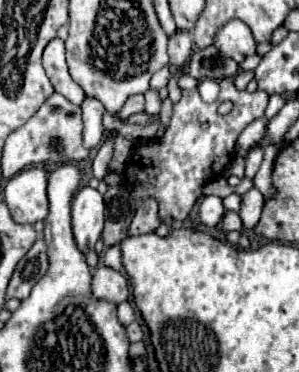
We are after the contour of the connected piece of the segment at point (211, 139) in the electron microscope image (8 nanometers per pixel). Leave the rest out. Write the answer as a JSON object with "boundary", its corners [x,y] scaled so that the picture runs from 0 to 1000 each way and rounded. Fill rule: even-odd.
{"boundary":[[[776,210],[736,215],[736,258],[709,280],[676,274],[656,237],[609,242],[609,263],[582,280],[569,333],[548,360],[522,376],[448,387],[441,430],[421,452],[421,484],[435,489],[435,522],[448,527],[448,538],[515,532],[535,554],[535,591],[622,591],[656,548],[656,532],[676,527],[682,489],[742,473],[742,446],[756,446],[783,425],[803,355],[836,328],[883,312],[890,280],[896,253],[883,242],[796,242]],[[756,269],[776,269],[783,290],[769,296],[769,306],[742,312],[729,306],[729,285]]]}

